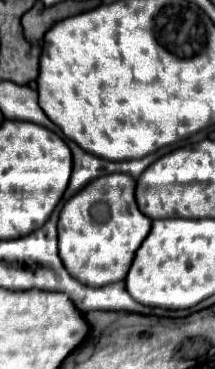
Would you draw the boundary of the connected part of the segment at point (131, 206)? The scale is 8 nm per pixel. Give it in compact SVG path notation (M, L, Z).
M109 174L89 182L65 202L59 214L59 256L67 272L81 284L125 280L135 250L151 230L151 220L137 208L133 190L135 180L129 174Z

